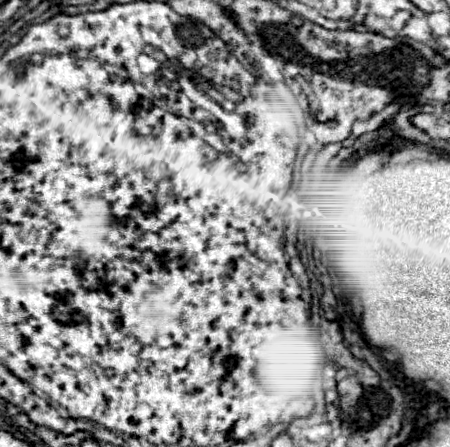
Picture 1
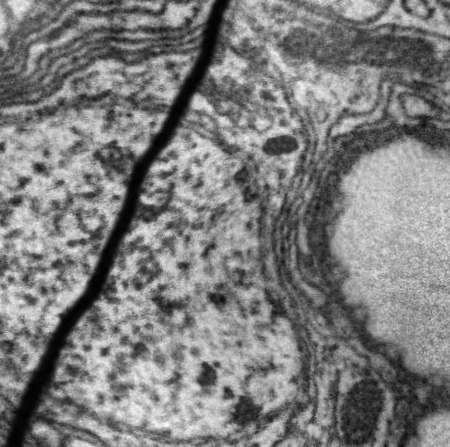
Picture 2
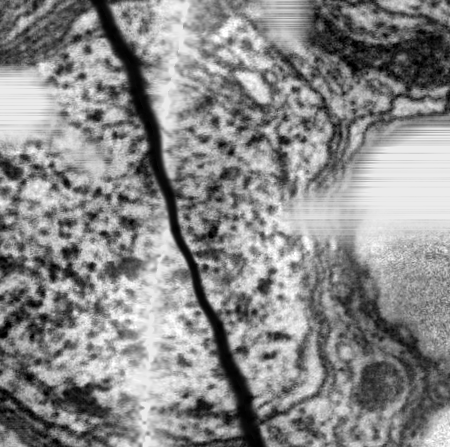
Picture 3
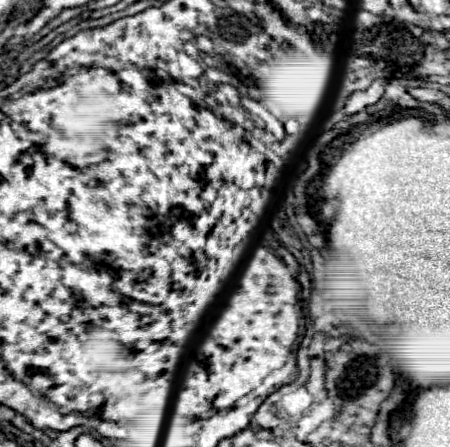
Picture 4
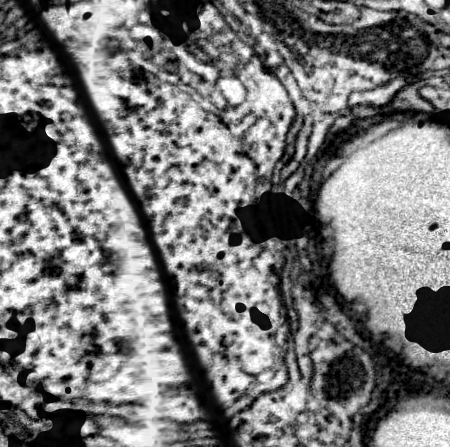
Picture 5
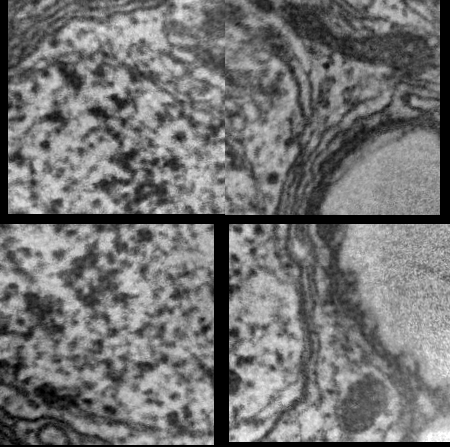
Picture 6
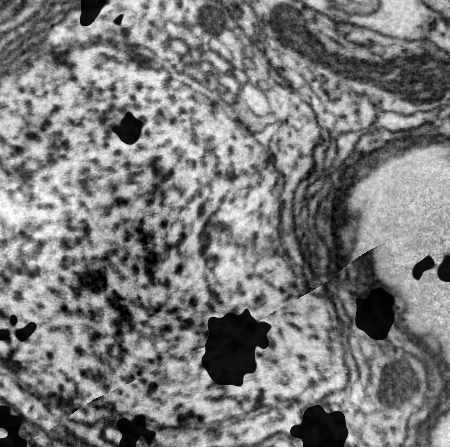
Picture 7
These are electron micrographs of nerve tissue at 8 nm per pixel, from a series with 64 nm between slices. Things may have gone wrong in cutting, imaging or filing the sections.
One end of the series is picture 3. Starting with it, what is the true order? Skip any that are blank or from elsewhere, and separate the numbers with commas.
3, 7, 5, 1, 4, 6, 2

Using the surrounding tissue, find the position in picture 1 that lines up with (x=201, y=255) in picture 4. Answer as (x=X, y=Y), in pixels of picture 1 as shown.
(x=163, y=247)

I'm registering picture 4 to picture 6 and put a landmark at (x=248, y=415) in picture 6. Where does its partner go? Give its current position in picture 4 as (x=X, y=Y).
(x=227, y=401)

